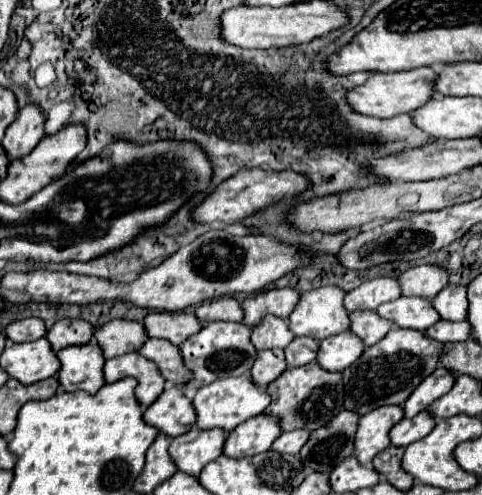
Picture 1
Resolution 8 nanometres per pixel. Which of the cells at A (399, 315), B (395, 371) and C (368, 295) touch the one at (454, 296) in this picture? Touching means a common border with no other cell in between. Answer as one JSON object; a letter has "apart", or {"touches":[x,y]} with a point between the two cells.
{"A":{"touches":[435,310]},"B":"apart","C":"apart"}

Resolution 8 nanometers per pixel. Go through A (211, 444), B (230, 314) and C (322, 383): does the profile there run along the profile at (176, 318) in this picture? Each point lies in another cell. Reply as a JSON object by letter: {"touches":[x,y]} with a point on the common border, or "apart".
{"A":"apart","B":{"touches":[197,317]},"C":"apart"}

